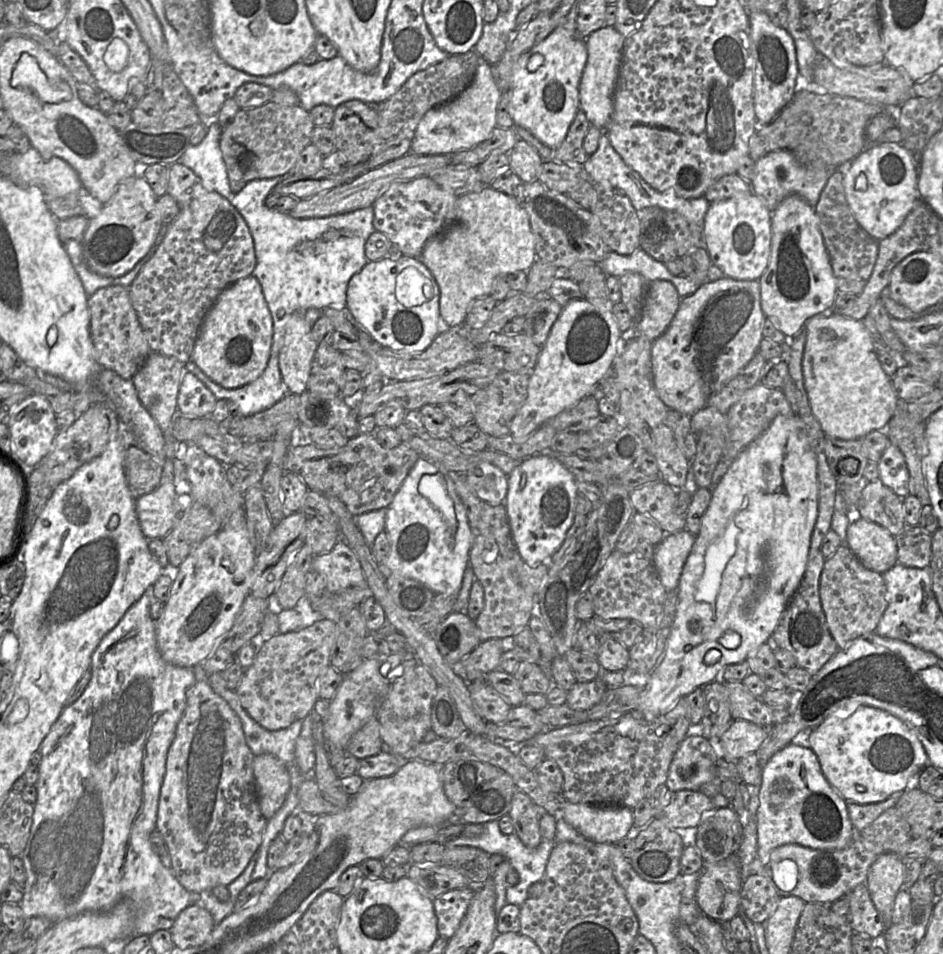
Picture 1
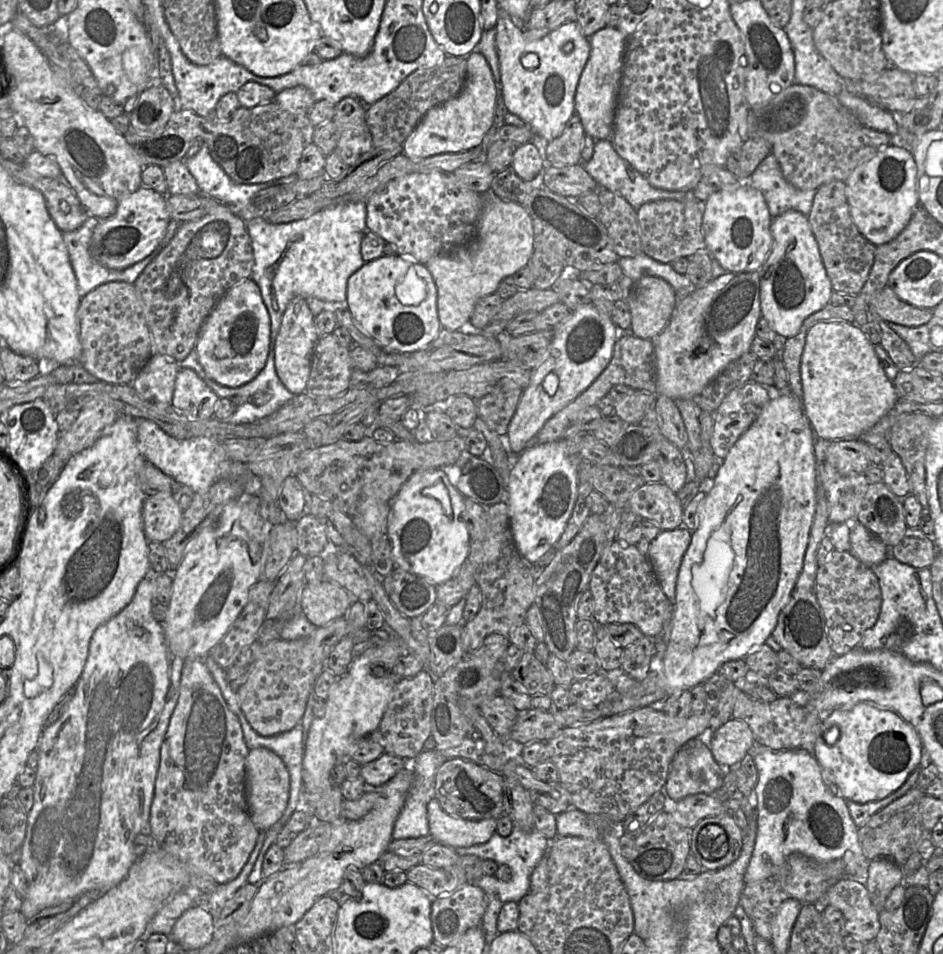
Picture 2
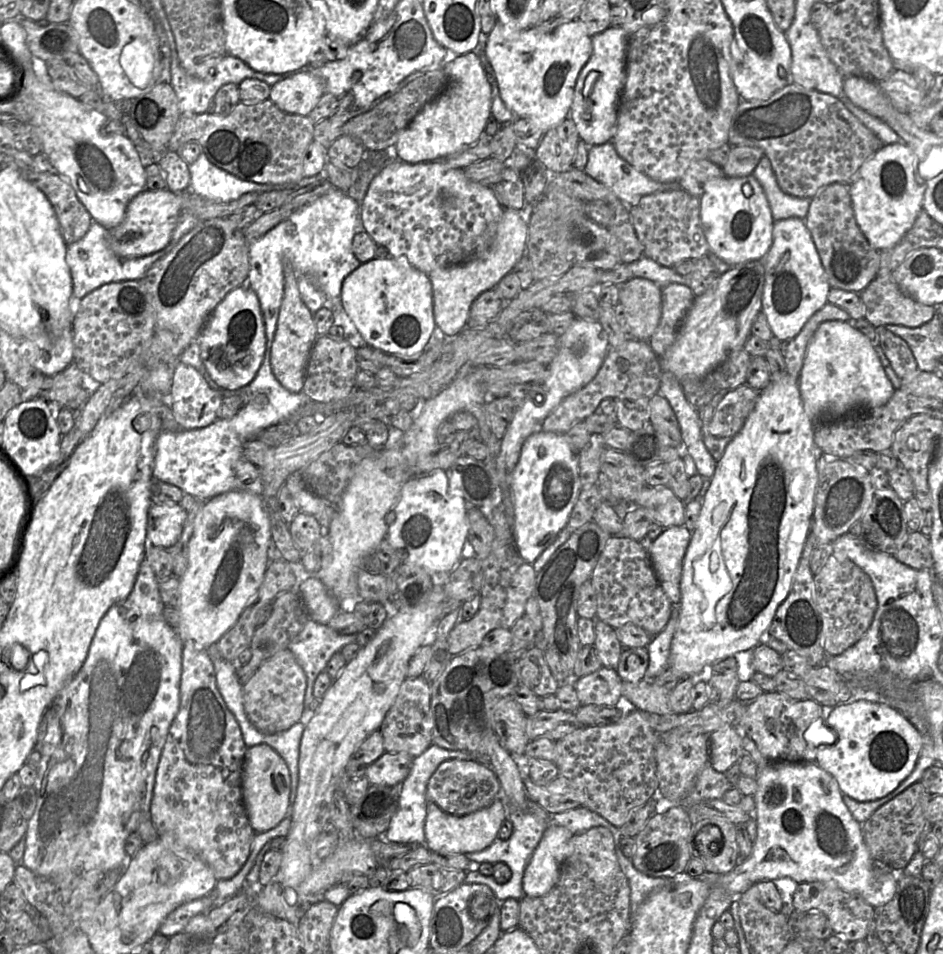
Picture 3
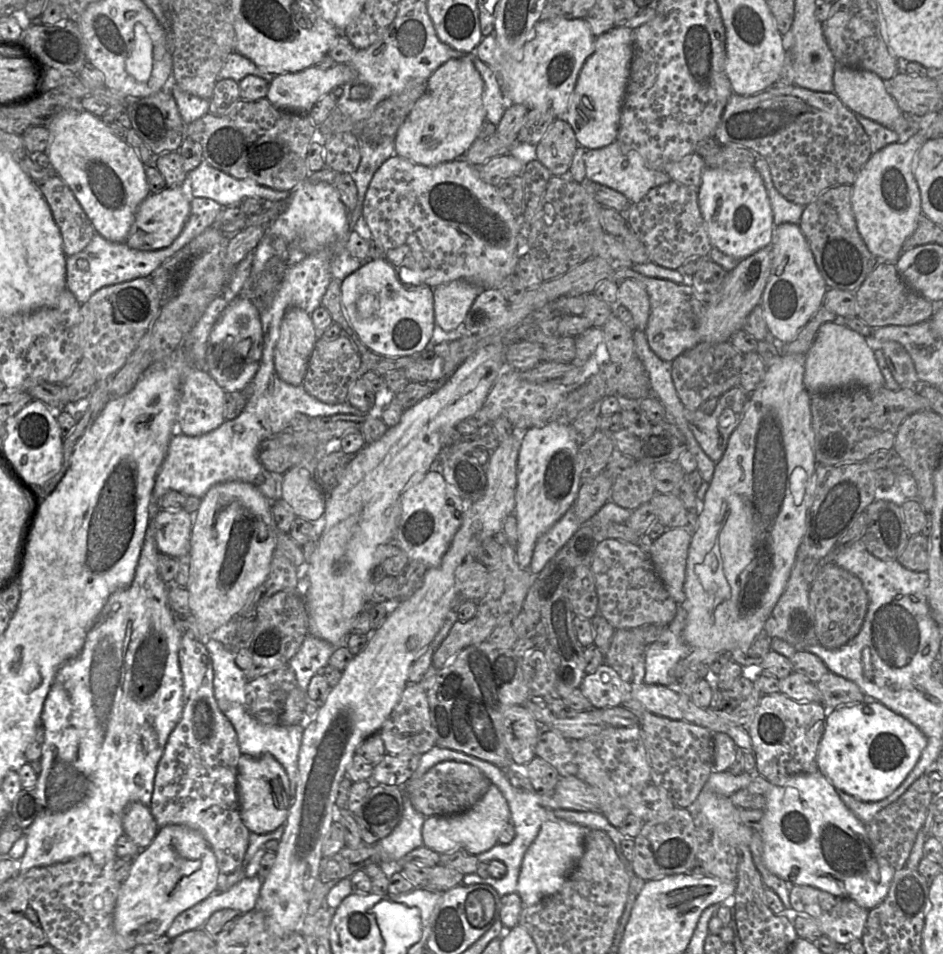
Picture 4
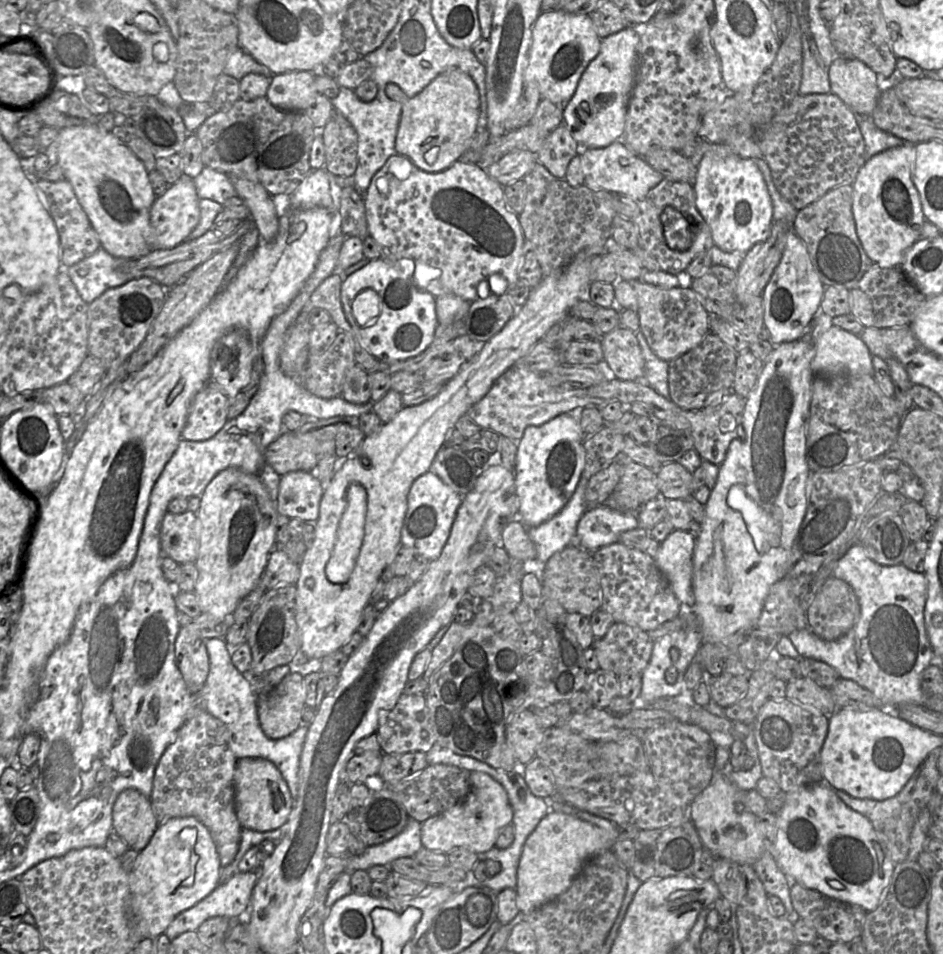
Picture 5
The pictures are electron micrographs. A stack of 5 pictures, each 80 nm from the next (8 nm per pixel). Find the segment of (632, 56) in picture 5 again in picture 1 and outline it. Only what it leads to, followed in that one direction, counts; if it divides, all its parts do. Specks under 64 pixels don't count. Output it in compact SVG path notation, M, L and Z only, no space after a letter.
M602 27L591 33L586 38L588 59L579 85L579 108L585 112L589 123L601 130L604 130L603 133L605 133L605 128L611 120L613 96L616 90L616 83L622 62L625 41L626 38L614 27Z

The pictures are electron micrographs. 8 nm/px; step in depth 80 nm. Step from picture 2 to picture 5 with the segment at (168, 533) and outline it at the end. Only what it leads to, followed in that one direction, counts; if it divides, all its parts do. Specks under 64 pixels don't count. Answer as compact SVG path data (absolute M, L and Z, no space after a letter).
M189 510L174 514L167 512L161 523L160 542L163 555L176 562L195 562L199 548L199 520Z

